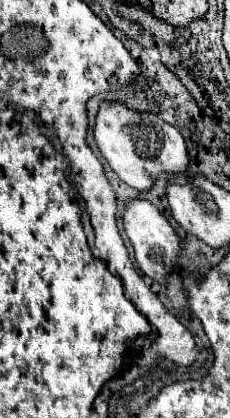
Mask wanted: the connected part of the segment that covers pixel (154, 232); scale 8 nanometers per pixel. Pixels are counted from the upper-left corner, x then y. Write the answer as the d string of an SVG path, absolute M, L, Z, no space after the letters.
M130 198L126 200L126 210L122 214L122 222L124 222L124 230L128 234L128 240L134 248L134 256L136 256L136 264L138 268L150 276L152 280L158 280L162 286L166 284L166 272L174 268L174 260L180 252L180 238L176 236L174 228L170 226L170 222L158 212L158 208L144 200L144 198Z

